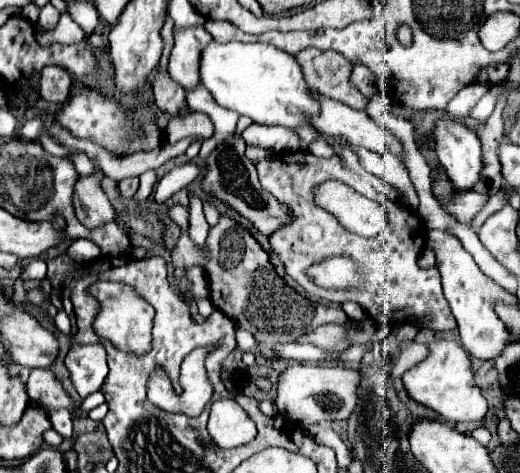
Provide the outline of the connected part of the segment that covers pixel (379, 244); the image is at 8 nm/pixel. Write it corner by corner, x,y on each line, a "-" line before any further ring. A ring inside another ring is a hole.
297,151
297,153
283,153
283,155
275,155
273,159
265,159
255,163
257,173
259,173
259,181
261,185
271,191
279,201
283,201
285,205
291,207
291,211
297,215
297,219
287,225
285,229
281,229
279,233
273,233
269,237
271,247
279,253
281,261
285,263
287,273
311,295
317,295
321,299
333,301
333,303
359,303
367,312
370,318
373,318
377,324
392,325
401,323
401,325
409,322
415,317
421,315
433,315
431,321
427,321
429,329
453,329
455,327
455,317
451,315
451,309
443,297
441,285
439,285
439,271
437,269
421,269
417,265
417,257
425,245
425,239
419,231
419,227
415,227
415,243
413,243
413,235
411,235
411,215
403,205
397,205
393,201
389,201
387,197
379,195
367,181
363,181
359,175
351,173
349,169
345,169
341,165
339,157
333,159
319,159
309,151
-
323,181
343,181
345,185
353,187
357,193
367,195
369,199
381,203
387,211
389,217
389,225
383,229
383,233
375,235
375,237
357,237
353,233
349,233
331,213
327,213
325,209
321,209
315,203
315,197
311,195
315,187
319,187
-
331,255
345,255
353,261
359,263
359,267
363,270
363,281
365,281
364,290
357,291
345,289
345,291
327,291
325,287
319,287
317,283
311,281
311,277
307,275
307,269
313,263
319,263

